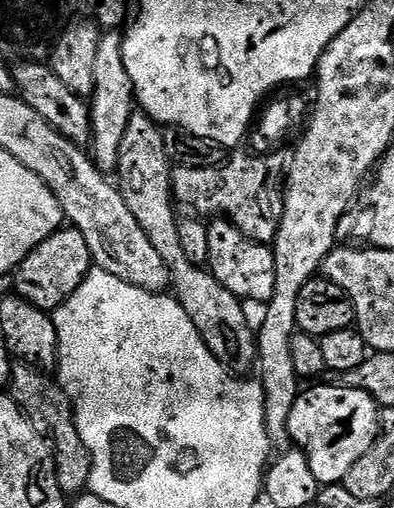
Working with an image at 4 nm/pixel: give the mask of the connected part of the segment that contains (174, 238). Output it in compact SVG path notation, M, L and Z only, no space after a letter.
M144 112L132 113L129 125L125 128L125 135L121 140L121 150L118 151L118 166L116 168L117 187L125 199L125 204L145 230L146 237L152 245L156 247L157 254L165 261L166 268L171 272L171 285L176 300L190 316L190 320L197 326L198 333L210 352L219 362L227 367L228 371L236 374L245 374L249 369L254 369L258 359L257 336L254 327L250 326L249 318L244 310L244 303L238 296L221 286L211 272L198 264L194 264L191 259L187 259L185 250L182 249L180 238L180 221L175 214L174 193L171 191L171 173L173 171L172 161L169 160L165 148L162 127L151 119Z

